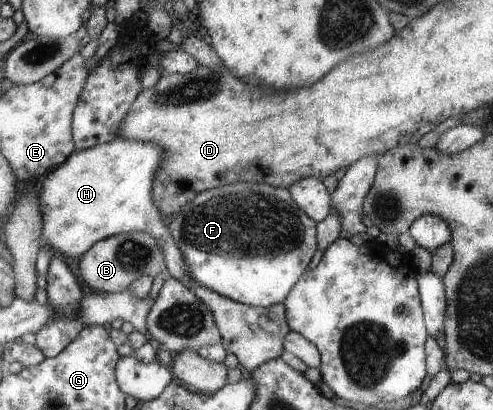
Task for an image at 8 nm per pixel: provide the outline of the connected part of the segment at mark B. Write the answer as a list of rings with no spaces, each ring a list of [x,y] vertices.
[[[127,232],[103,238],[83,254],[79,263],[81,277],[95,292],[122,292],[141,275],[157,278],[162,272],[167,273],[167,260],[160,240],[149,232]]]

